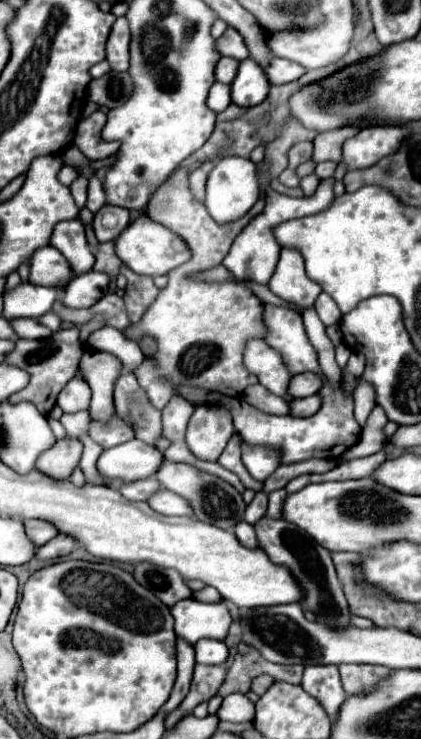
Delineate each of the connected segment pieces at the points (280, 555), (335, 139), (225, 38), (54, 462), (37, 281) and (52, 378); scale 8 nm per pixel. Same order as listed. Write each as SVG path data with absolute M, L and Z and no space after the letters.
M262 517L254 525L254 529L256 529L256 535L258 535L260 547L266 551L270 561L288 567L290 573L294 575L294 579L298 579L298 585L304 587L300 605L304 609L310 609L316 615L316 621L322 623L322 625L328 625L328 627L334 627L334 629L350 627L352 611L350 611L350 605L348 605L348 601L344 597L342 585L340 585L340 581L336 577L334 565L332 565L332 561L328 557L330 551L324 549L322 545L318 545L306 531L298 529L296 525L292 525L292 523L284 521L284 519L276 521L276 519Z
M342 127L338 131L326 131L318 133L314 139L314 161L340 161L342 157L342 143L356 135L358 127Z
M228 27L224 31L224 35L220 39L216 39L216 51L222 57L232 57L232 59L238 59L238 61L248 57L248 49L244 51L242 35L238 35L238 31L234 31L232 27Z
M74 437L56 439L54 447L46 449L36 463L36 469L54 477L54 479L68 479L72 469L78 465L82 455L82 441Z
M52 245L40 247L30 257L30 275L28 281L32 285L58 285L64 287L72 277L72 269L66 263L64 255Z
M74 327L60 329L44 339L18 339L14 351L6 357L6 363L26 369L32 379L22 391L18 391L10 397L10 403L32 401L42 415L48 415L50 409L56 405L56 397L62 391L62 387L76 375L82 353L84 353L84 349L78 341L78 329L74 329Z

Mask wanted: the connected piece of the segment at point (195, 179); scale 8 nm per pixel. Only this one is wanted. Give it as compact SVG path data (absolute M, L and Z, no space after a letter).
M204 161L200 167L196 167L190 173L190 189L198 201L204 201L204 185L206 185L206 177L212 167L214 167L212 161Z

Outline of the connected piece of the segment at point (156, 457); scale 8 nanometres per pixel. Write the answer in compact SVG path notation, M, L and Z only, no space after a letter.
M130 439L102 451L96 467L106 477L118 477L124 483L132 483L154 477L158 467L162 465L162 459L164 455L152 445L142 443L140 439Z

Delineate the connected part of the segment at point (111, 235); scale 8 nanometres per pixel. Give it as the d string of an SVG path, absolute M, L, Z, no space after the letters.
M108 205L108 207L102 207L94 215L92 225L94 225L96 239L100 243L104 243L104 241L114 241L128 223L130 223L130 211L128 209Z

